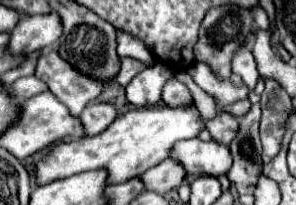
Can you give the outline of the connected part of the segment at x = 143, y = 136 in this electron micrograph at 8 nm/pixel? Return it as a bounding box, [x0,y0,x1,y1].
[36,103,206,185]

